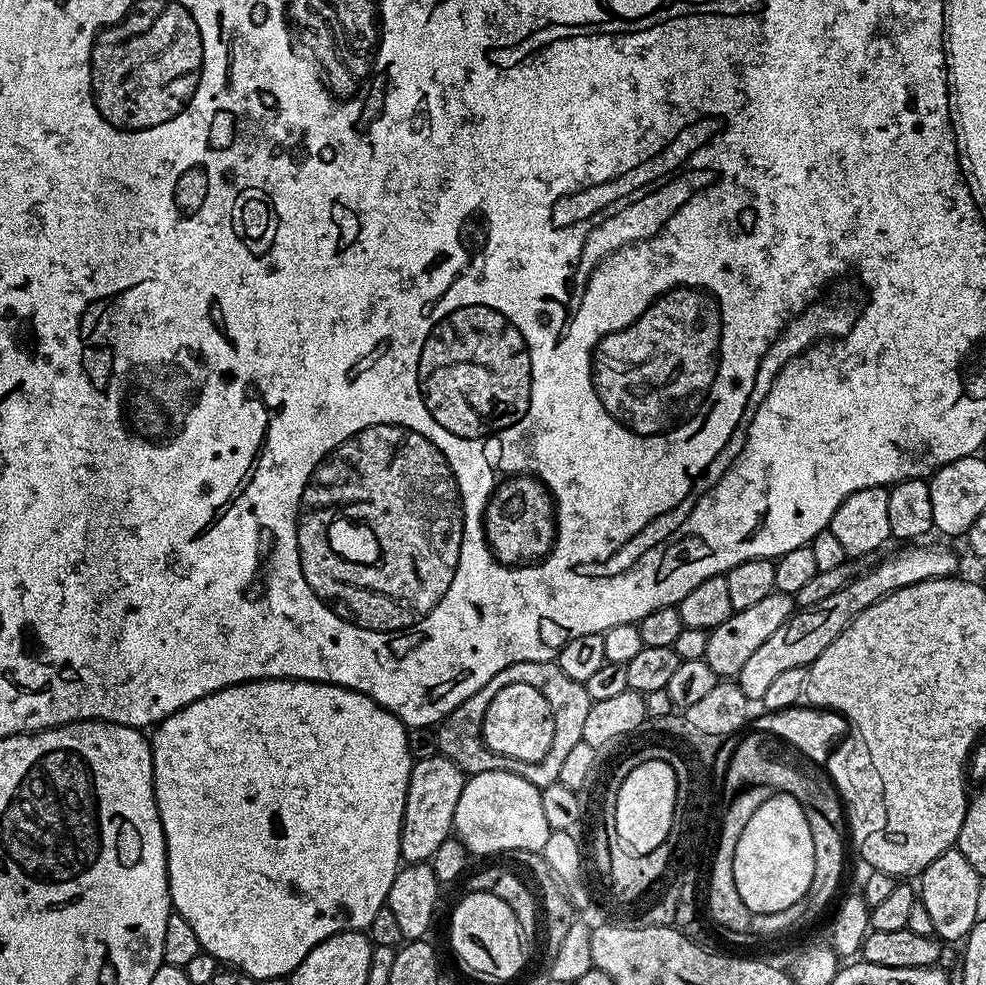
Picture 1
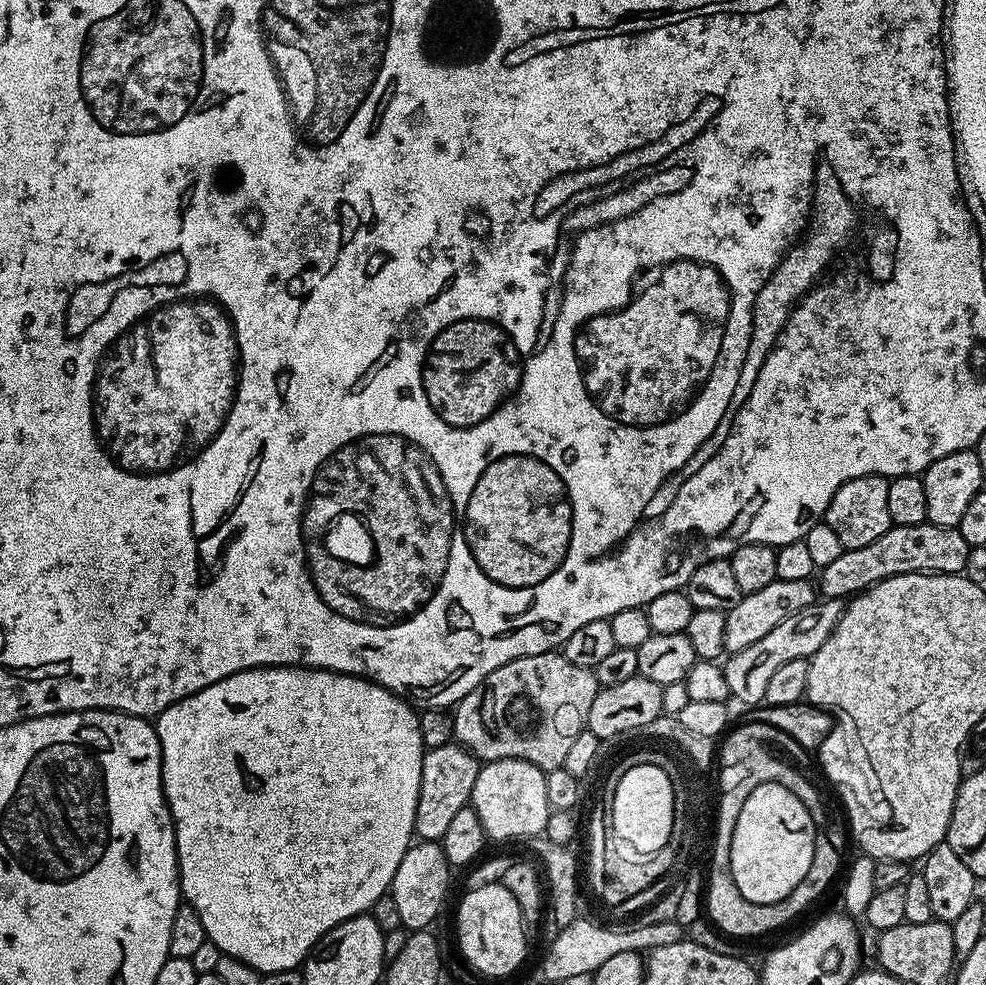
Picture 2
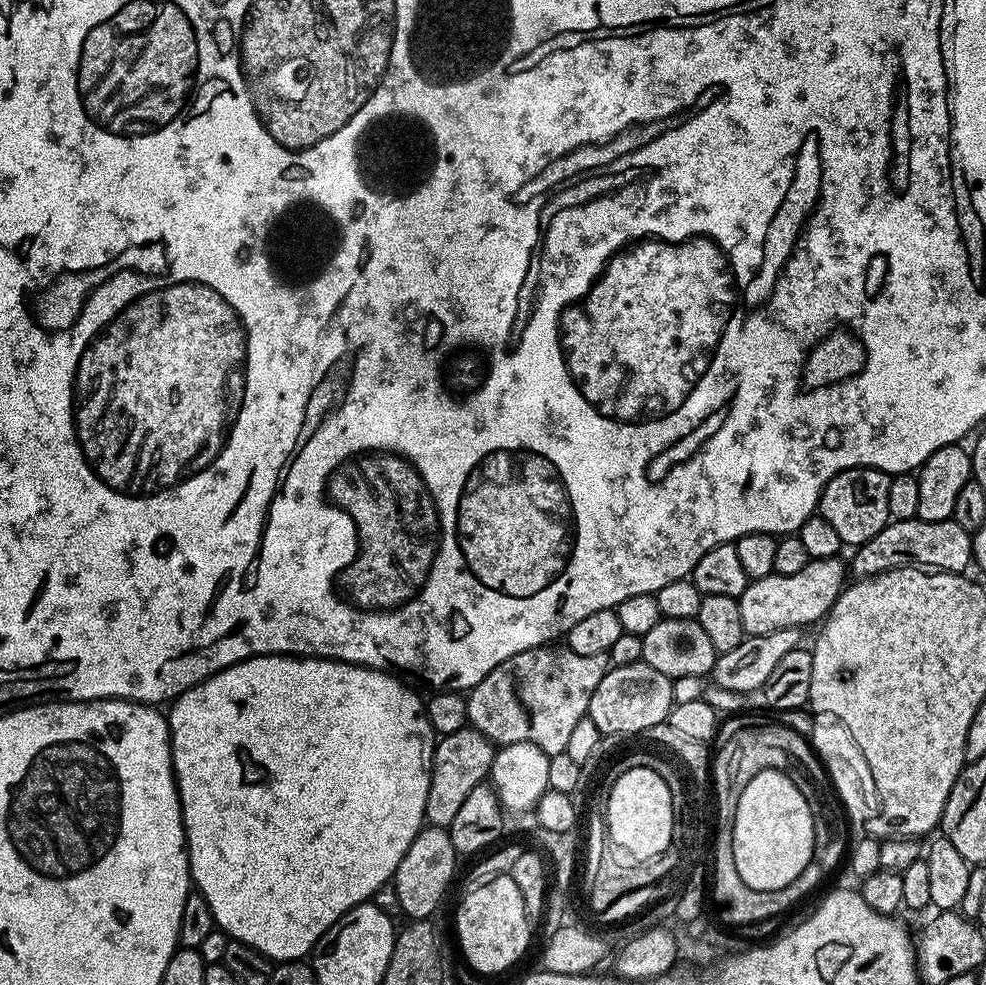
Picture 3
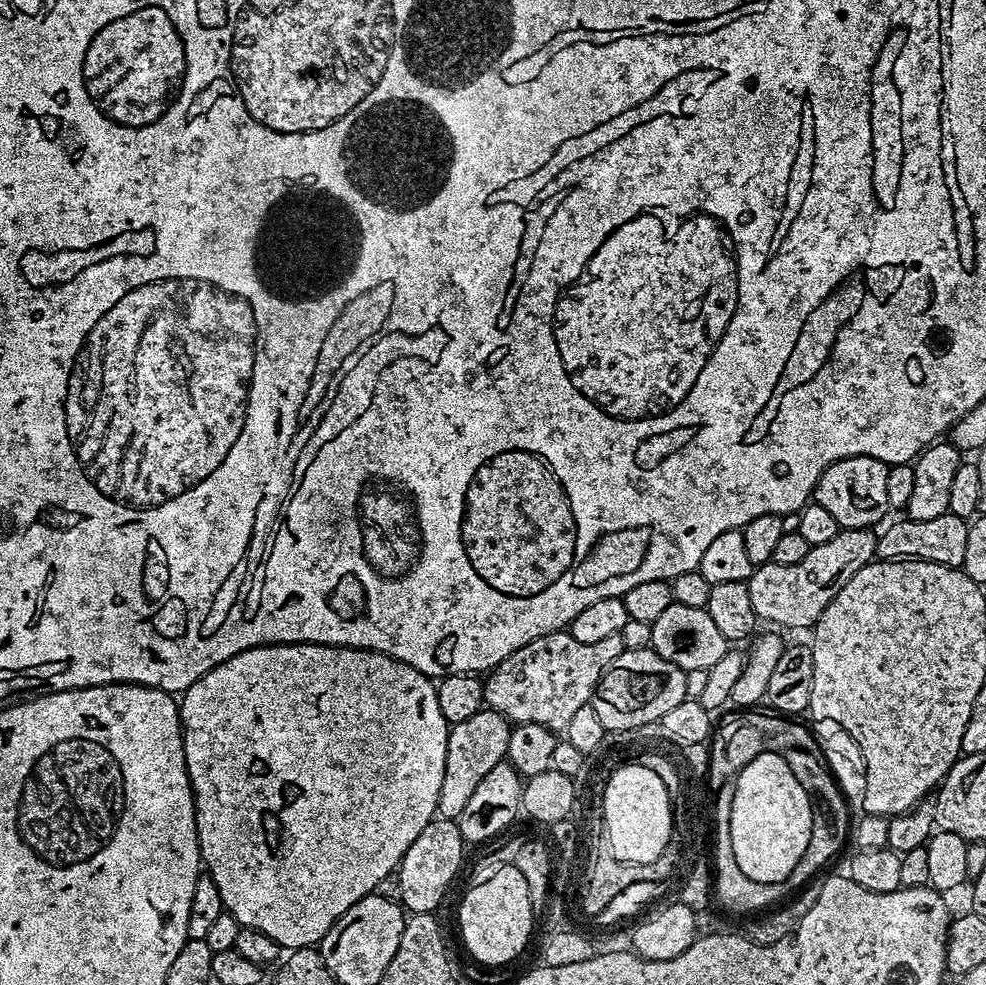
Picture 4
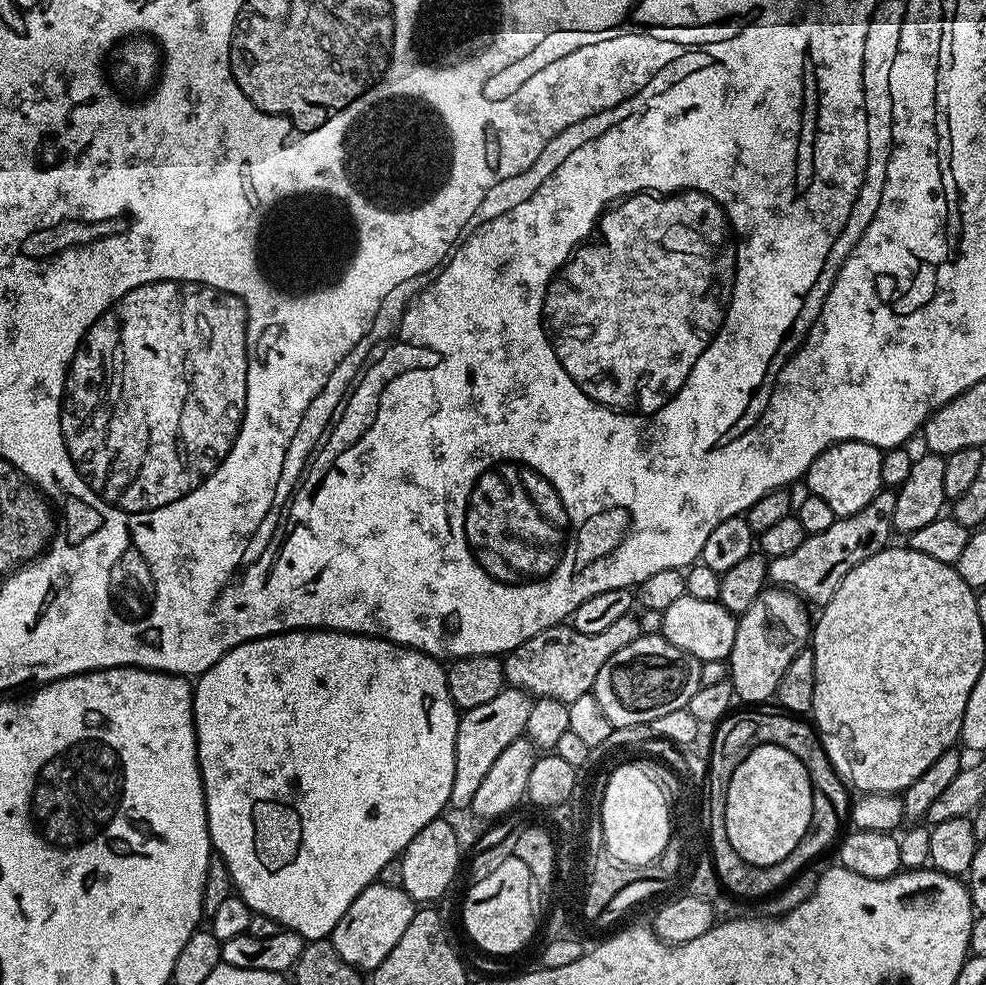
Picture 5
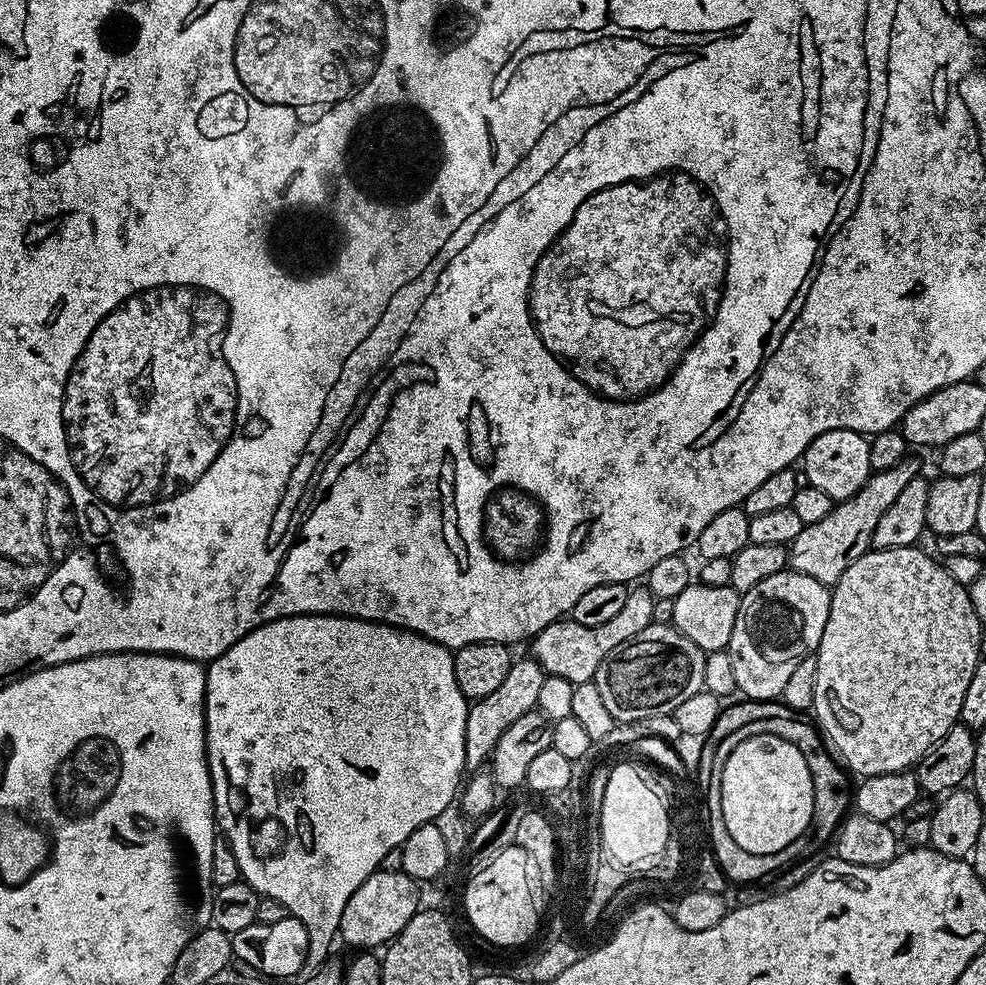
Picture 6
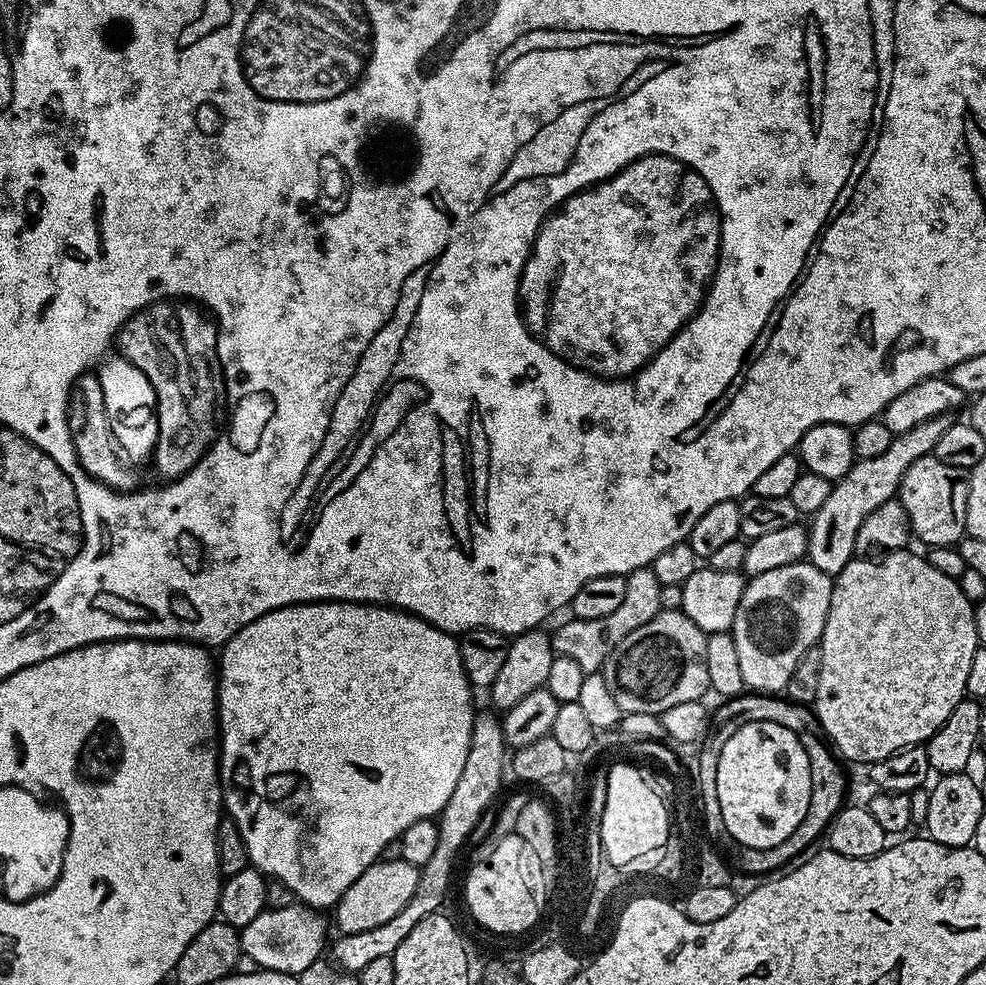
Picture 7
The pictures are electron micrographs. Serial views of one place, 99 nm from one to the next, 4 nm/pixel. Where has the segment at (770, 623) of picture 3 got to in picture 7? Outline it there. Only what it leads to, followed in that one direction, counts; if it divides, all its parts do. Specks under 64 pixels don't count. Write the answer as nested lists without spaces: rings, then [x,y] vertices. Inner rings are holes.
[[[951,415],[935,416],[926,422],[918,422],[914,430],[895,433],[884,454],[878,458],[857,460],[841,480],[835,481],[830,490],[830,498],[826,498],[817,512],[811,513],[812,524],[807,525],[807,563],[818,566],[818,570],[822,570],[827,576],[839,576],[841,570],[857,555],[856,538],[862,522],[866,522],[866,517],[874,514],[874,510],[878,510],[882,502],[893,499],[899,493],[906,470],[910,470],[910,466],[914,466],[918,458],[935,453],[938,441],[942,434],[946,434],[946,430],[950,430],[952,423],[954,420]]]

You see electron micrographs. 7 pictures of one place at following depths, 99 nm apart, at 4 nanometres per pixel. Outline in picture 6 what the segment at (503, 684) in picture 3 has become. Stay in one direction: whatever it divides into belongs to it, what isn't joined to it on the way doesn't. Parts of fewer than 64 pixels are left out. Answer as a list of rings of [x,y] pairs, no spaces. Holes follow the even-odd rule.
[[[632,586],[628,589],[628,597],[621,612],[615,618],[609,618],[602,626],[587,628],[574,622],[571,618],[555,620],[554,623],[546,626],[546,630],[532,637],[530,641],[531,659],[538,661],[547,675],[566,678],[574,686],[595,681],[598,666],[602,666],[602,662],[611,652],[618,650],[618,646],[630,642],[634,634],[642,634],[646,626],[654,623],[652,615],[655,601],[656,599],[650,594],[647,586]]]

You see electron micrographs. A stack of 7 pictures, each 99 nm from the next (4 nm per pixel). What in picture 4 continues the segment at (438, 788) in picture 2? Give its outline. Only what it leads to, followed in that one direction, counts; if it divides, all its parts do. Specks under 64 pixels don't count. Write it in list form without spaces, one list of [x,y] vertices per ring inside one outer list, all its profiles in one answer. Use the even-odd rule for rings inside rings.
[[[491,710],[474,714],[474,718],[466,718],[466,722],[458,722],[449,727],[446,774],[442,774],[442,790],[438,794],[436,807],[443,819],[459,821],[462,810],[466,810],[466,802],[470,802],[470,794],[478,790],[482,778],[486,778],[494,766],[505,763],[512,729],[513,725],[502,713]]]

